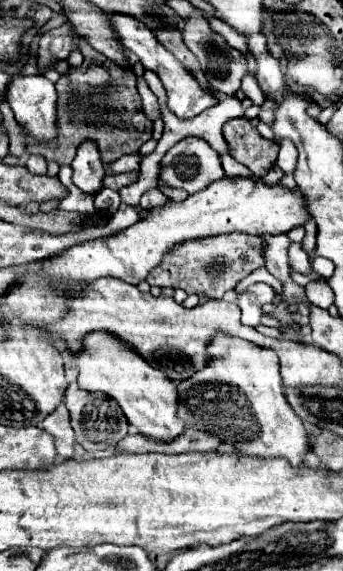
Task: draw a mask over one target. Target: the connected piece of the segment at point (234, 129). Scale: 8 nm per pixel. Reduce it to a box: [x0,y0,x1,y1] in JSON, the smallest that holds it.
[223,117,279,177]

